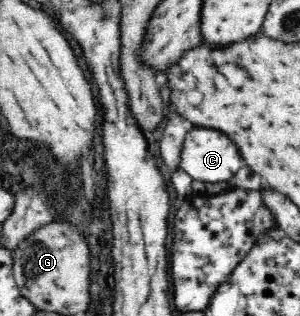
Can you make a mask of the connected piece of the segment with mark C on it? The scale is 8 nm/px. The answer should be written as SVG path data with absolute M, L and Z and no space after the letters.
M194 128L186 134L186 140L182 142L182 166L193 180L204 183L221 183L232 178L242 168L242 156L238 154L238 148L230 142L230 138L218 130L208 128Z

